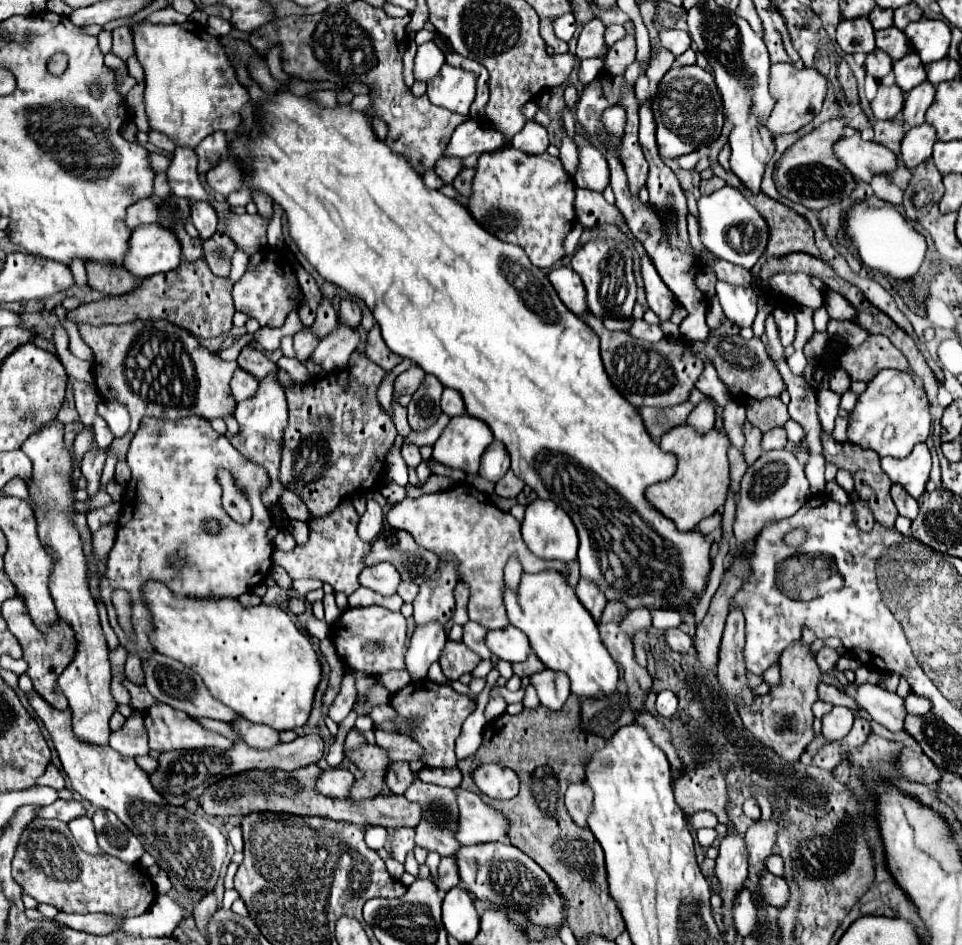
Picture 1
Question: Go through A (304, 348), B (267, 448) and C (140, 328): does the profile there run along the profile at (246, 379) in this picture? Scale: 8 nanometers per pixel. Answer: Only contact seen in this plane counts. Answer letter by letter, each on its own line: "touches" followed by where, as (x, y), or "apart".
A: apart
B: touches (251, 396)
C: touches (230, 385)

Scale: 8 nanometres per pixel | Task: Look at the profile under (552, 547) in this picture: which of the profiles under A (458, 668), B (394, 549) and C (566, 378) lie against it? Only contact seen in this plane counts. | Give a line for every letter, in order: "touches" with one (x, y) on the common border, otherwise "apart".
A: apart
B: apart
C: touches (569, 518)

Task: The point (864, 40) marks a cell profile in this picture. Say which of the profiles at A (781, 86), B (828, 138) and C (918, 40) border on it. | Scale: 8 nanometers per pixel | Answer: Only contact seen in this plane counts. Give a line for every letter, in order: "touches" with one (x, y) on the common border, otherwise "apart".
A: apart
B: apart
C: apart

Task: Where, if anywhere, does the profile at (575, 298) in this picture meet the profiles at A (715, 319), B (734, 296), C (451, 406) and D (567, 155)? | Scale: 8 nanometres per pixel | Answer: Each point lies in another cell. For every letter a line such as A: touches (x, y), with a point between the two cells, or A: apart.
A: apart
B: apart
C: apart
D: apart

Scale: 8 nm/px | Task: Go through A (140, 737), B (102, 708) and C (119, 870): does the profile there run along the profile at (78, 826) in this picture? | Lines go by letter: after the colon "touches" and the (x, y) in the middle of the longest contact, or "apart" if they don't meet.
A: apart
B: apart
C: touches (80, 846)

